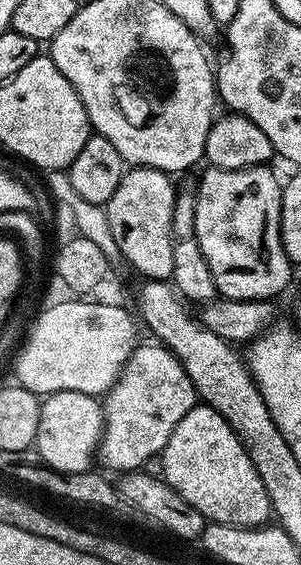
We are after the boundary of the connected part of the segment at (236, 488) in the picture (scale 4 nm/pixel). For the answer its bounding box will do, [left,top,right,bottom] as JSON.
[160,404,271,529]

